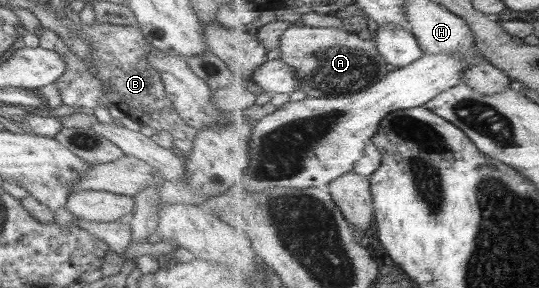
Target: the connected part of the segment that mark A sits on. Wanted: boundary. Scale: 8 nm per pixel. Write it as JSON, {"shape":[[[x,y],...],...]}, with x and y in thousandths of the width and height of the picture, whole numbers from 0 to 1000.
{"shape":[[[551,76],[531,101],[529,118],[519,132],[518,167],[523,181],[521,205],[549,243],[557,271],[553,313],[564,319],[568,337],[620,340],[660,326],[711,281],[735,236],[699,174],[698,149],[685,135],[672,135],[662,115],[638,97],[571,94]]]}

